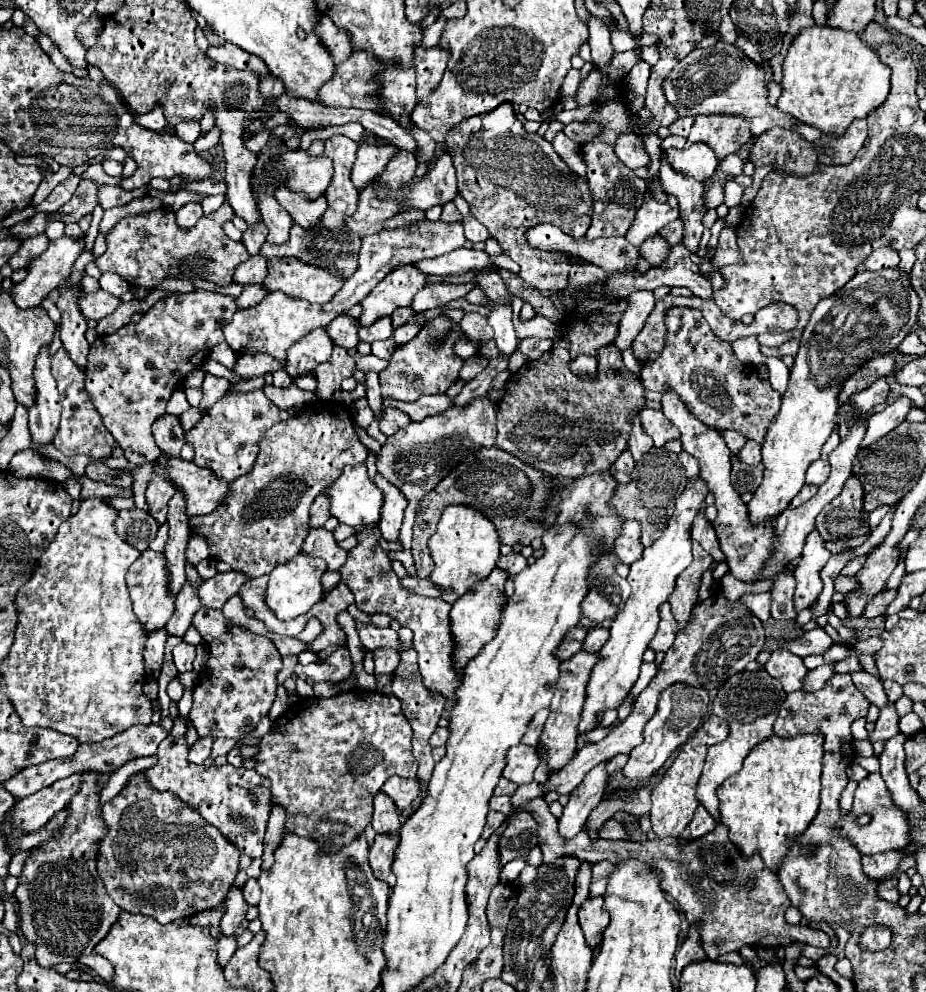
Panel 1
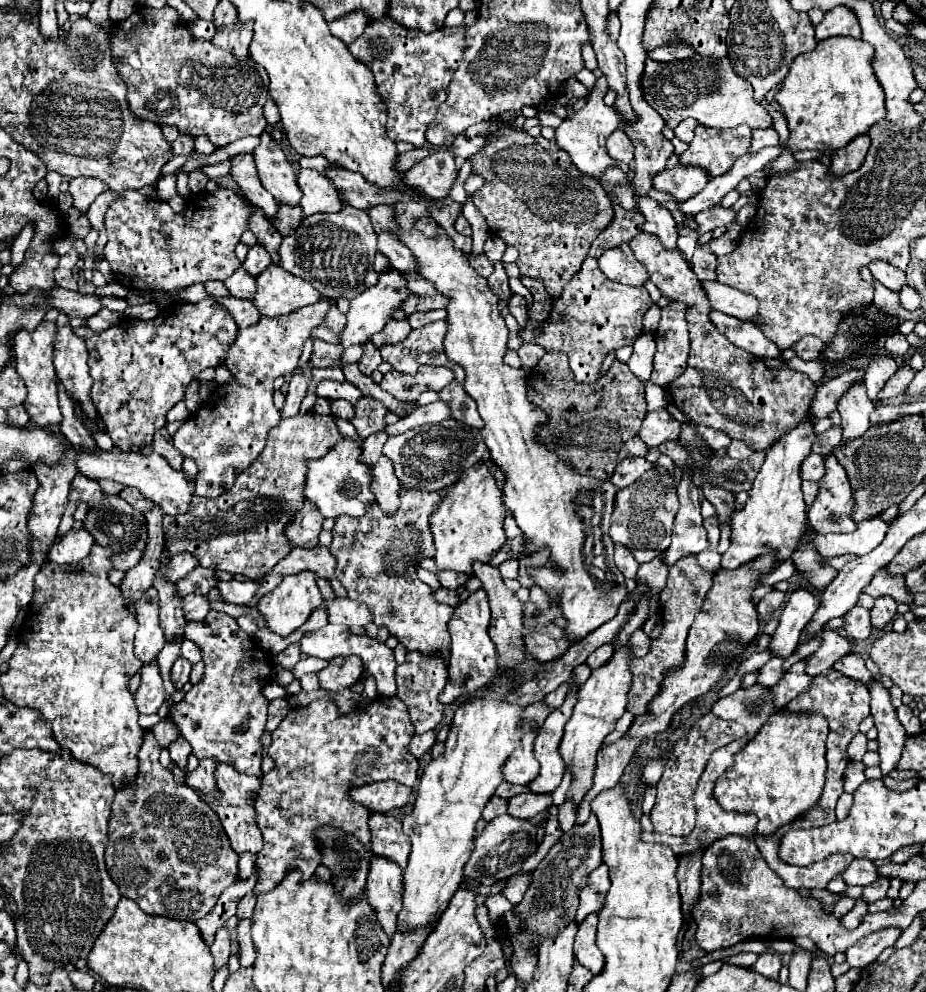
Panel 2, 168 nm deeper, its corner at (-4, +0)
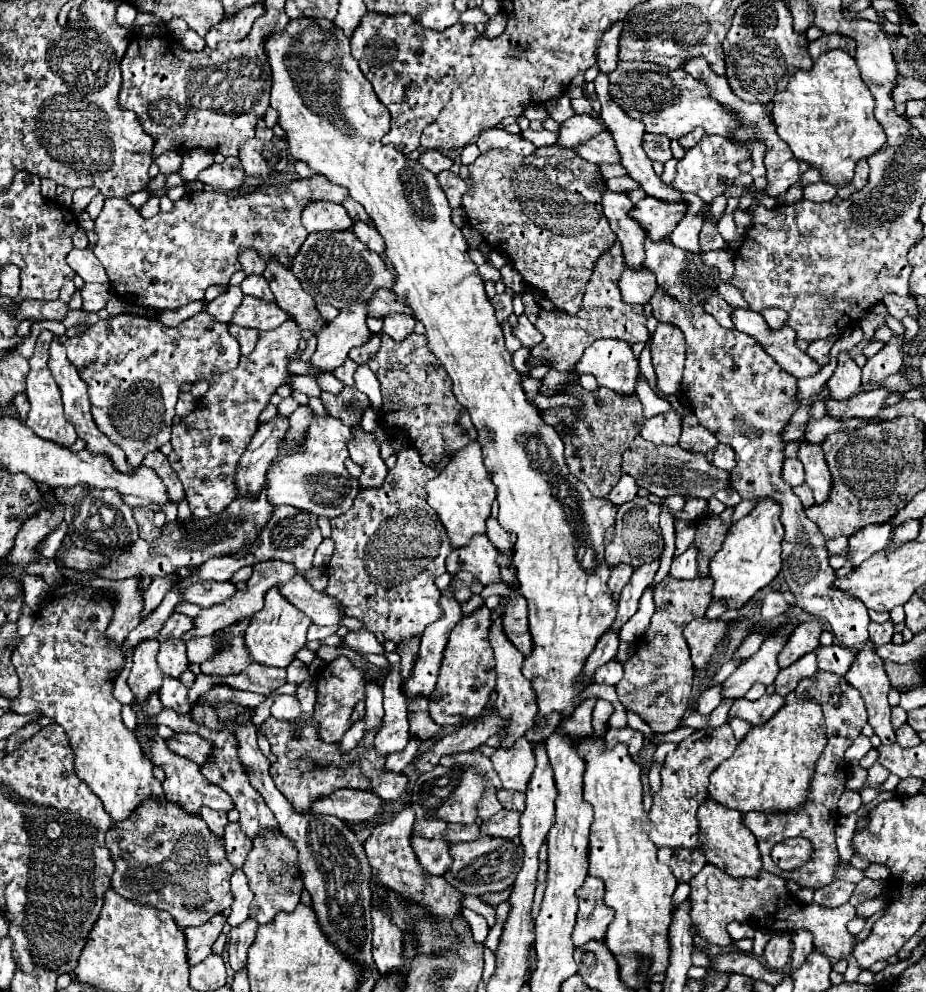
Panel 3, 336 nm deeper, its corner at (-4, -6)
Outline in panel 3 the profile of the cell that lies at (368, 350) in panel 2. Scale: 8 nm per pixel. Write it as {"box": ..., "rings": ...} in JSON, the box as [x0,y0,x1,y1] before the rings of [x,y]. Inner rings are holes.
{"box":[349,335,381,365],"rings":[[[373,335],[373,339],[367,341],[367,345],[359,347],[359,349],[353,349],[353,351],[349,353],[349,357],[351,357],[355,363],[359,363],[359,365],[367,365],[369,359],[371,359],[371,357],[375,355],[375,351],[379,349],[379,345],[381,345],[379,335]]]}

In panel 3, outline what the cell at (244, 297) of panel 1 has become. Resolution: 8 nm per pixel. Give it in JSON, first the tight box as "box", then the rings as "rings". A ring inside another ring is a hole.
{"box":[229,323,259,355],"rings":[[[229,323],[229,333],[239,341],[239,345],[241,345],[241,355],[251,353],[253,347],[255,347],[255,341],[257,341],[257,337],[259,337],[259,331],[247,329],[247,327],[239,327],[239,325],[235,325],[235,323]]]}

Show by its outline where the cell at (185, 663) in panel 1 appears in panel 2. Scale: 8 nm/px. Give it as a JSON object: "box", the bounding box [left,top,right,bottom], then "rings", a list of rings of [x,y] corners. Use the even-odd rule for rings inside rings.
{"box":[171,657,191,691],"rings":[[[179,657],[173,667],[171,667],[171,681],[175,683],[175,687],[181,691],[183,685],[189,681],[189,673],[191,673],[191,663],[183,657]]]}

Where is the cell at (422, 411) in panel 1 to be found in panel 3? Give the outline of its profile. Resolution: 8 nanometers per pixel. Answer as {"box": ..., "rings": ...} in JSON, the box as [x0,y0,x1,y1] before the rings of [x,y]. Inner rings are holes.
{"box":[333,359,357,387],"rings":[[[347,359],[339,369],[335,369],[333,371],[333,375],[343,383],[343,385],[347,385],[347,387],[351,387],[351,385],[355,385],[355,379],[353,379],[353,373],[357,371],[357,363],[353,361],[353,359]]]}

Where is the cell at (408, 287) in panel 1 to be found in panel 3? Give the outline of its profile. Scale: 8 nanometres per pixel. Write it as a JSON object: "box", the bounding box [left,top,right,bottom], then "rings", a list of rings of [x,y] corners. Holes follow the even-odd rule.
{"box":[311,301,371,371],"rings":[[[361,301],[341,309],[341,313],[317,335],[317,351],[311,357],[311,365],[321,371],[333,371],[345,363],[353,347],[361,347],[371,339],[367,327],[369,301]]]}

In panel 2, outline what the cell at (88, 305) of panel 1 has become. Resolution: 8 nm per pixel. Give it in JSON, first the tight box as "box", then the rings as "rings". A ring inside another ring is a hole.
{"box":[47,287,103,319],"rings":[[[61,287],[51,289],[47,295],[51,295],[51,299],[47,301],[47,309],[57,309],[67,317],[87,319],[95,315],[99,309],[103,309],[101,299],[95,295],[81,295],[77,291],[67,291]]]}

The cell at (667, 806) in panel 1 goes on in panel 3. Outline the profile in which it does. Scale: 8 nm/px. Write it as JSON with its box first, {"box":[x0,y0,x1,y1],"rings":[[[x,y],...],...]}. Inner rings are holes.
{"box":[649,723,737,847],"rings":[[[725,723],[717,729],[699,729],[683,739],[675,751],[665,757],[661,769],[661,791],[653,797],[653,807],[649,811],[649,837],[657,847],[695,847],[697,843],[697,807],[707,799],[709,775],[715,767],[733,755],[737,741],[731,727]]]}

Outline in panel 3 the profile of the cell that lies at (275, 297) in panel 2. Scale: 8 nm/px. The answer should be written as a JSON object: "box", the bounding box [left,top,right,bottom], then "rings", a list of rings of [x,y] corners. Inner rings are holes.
{"box":[231,295,289,329],"rings":[[[245,295],[241,307],[235,311],[235,317],[231,323],[241,325],[241,327],[251,327],[251,329],[275,329],[281,323],[289,319],[289,313],[283,311],[275,301],[265,301],[259,297]]]}

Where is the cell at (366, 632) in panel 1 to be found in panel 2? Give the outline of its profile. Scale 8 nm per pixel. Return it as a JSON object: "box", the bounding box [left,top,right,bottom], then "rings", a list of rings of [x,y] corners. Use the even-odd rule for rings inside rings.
{"box":[323,597,373,625],"rings":[[[335,597],[335,599],[323,599],[323,605],[327,609],[327,621],[329,623],[341,623],[341,625],[367,625],[373,621],[369,615],[367,605],[351,601],[349,597]]]}

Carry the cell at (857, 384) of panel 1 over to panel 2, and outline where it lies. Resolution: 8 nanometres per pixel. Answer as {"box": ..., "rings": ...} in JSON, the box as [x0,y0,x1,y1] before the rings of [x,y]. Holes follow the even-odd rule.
{"box":[811,369,863,421],"rings":[[[847,369],[843,375],[829,379],[827,383],[819,383],[815,391],[815,399],[811,399],[811,415],[815,415],[815,421],[827,417],[831,411],[837,409],[839,397],[855,383],[863,379],[863,369]]]}

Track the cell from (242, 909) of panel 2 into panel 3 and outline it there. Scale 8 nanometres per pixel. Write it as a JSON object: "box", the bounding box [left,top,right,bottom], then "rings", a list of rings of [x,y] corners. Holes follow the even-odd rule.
{"box":[229,919,257,971],"rings":[[[245,919],[241,925],[233,927],[229,933],[229,965],[233,967],[233,971],[245,967],[247,961],[247,949],[251,945],[251,941],[255,939],[255,929],[257,929],[257,921],[255,919]]]}

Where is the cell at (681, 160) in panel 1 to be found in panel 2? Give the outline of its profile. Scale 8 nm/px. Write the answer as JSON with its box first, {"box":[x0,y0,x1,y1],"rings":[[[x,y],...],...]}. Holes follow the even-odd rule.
{"box":[653,165,709,203],"rings":[[[677,165],[673,171],[663,171],[653,179],[653,187],[657,191],[673,195],[677,203],[691,199],[709,183],[709,175],[699,167],[683,167]]]}

